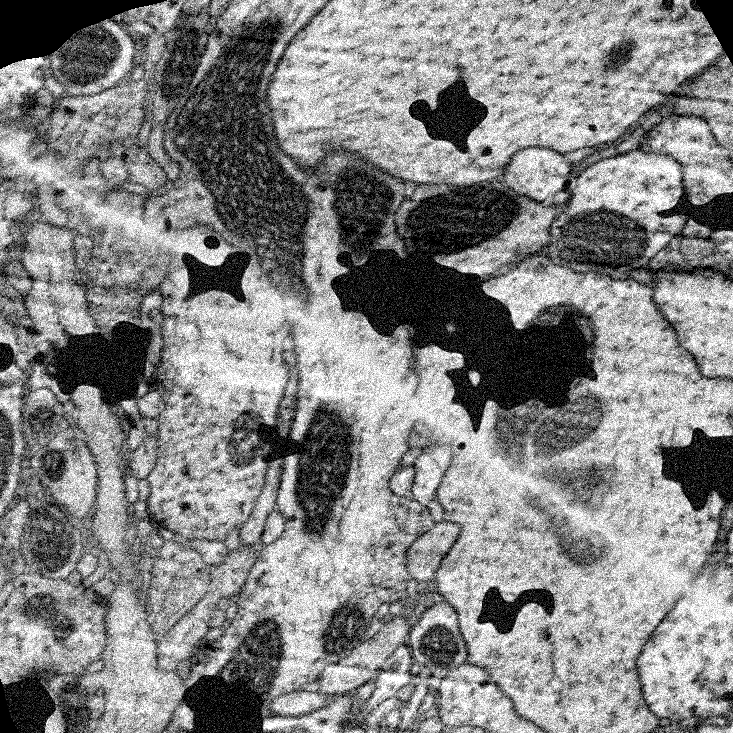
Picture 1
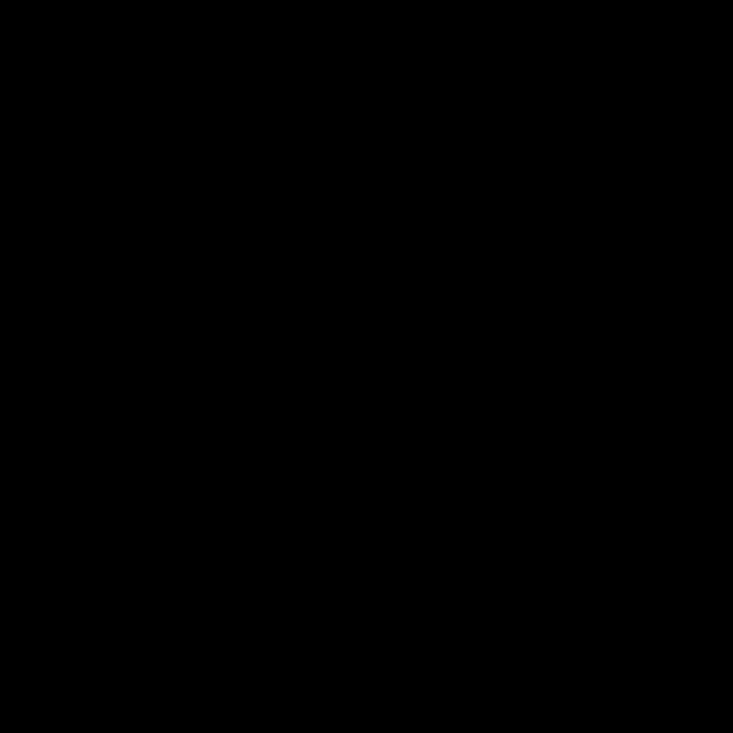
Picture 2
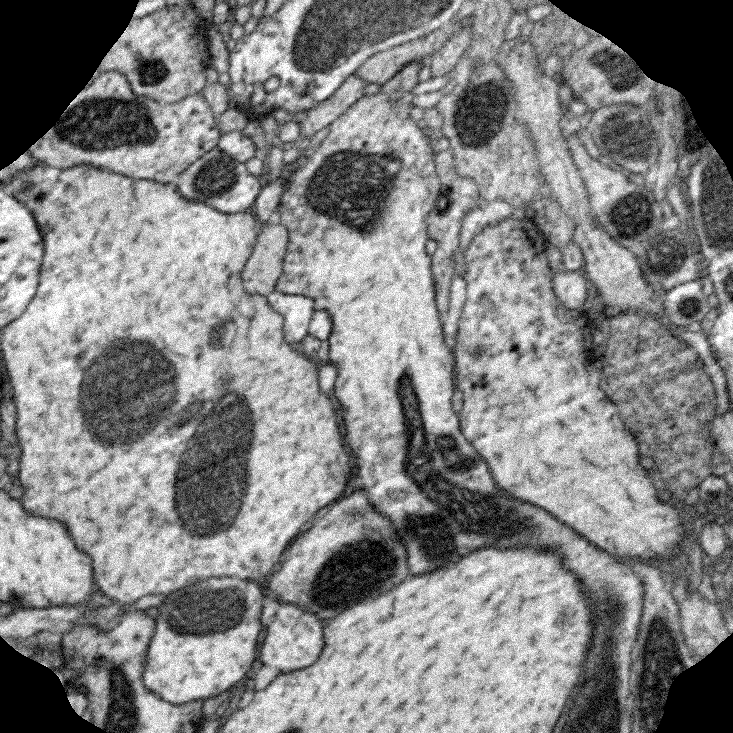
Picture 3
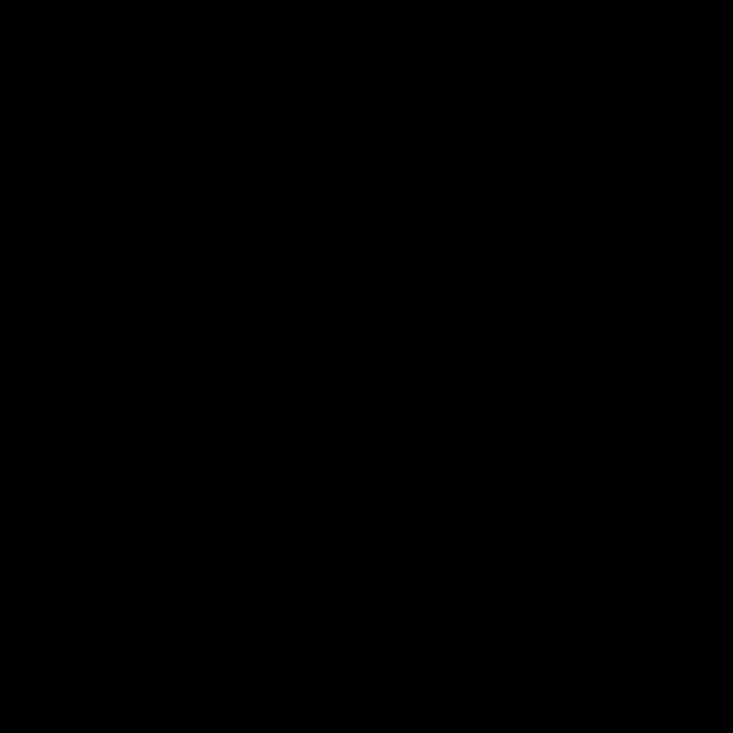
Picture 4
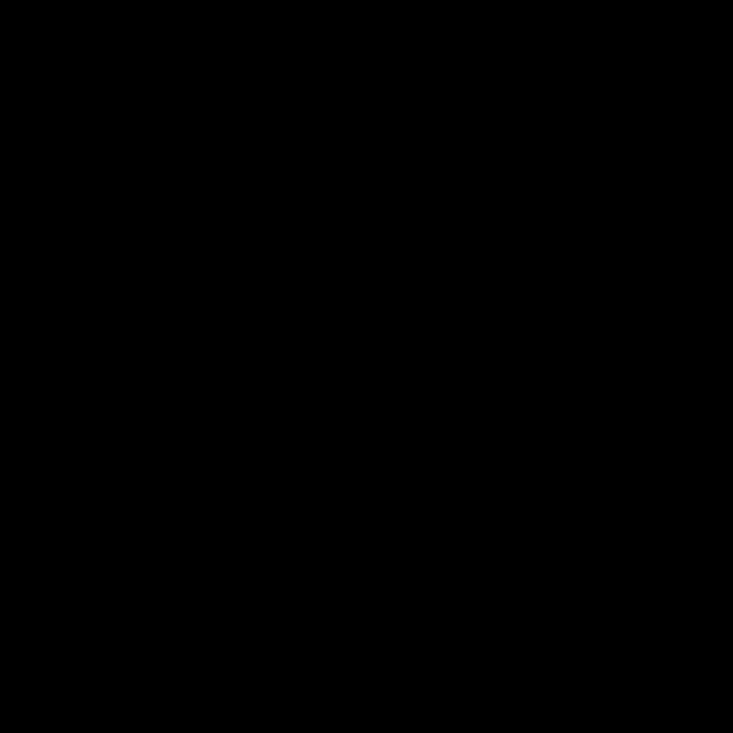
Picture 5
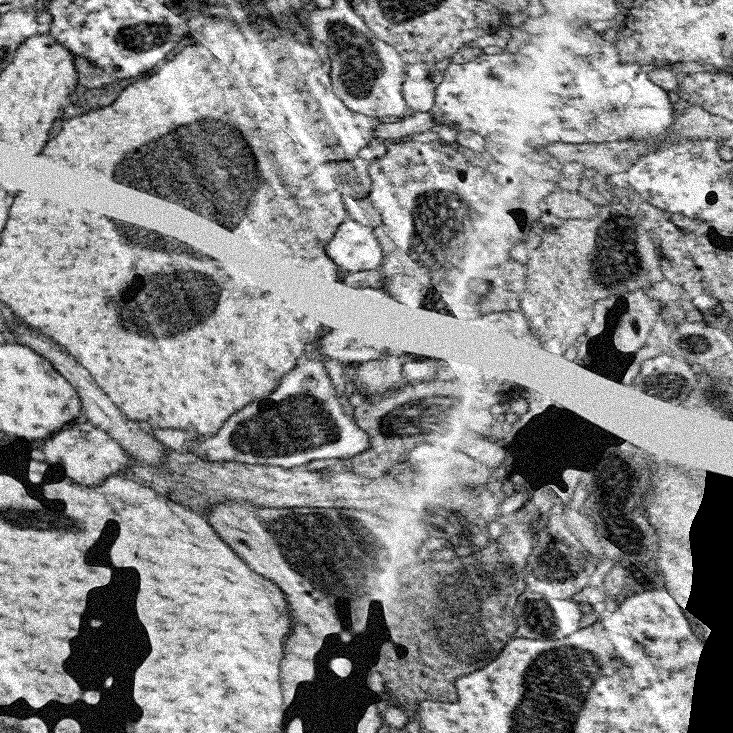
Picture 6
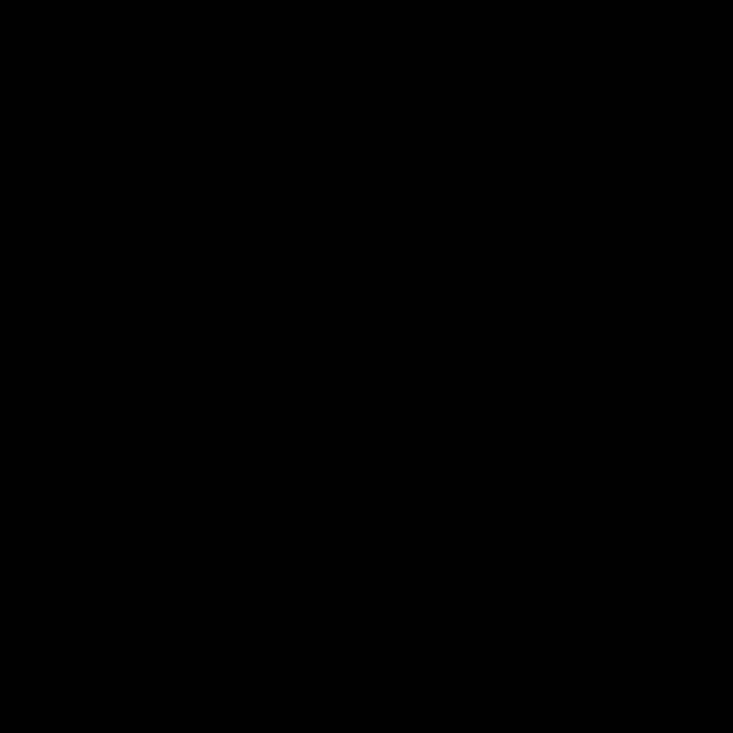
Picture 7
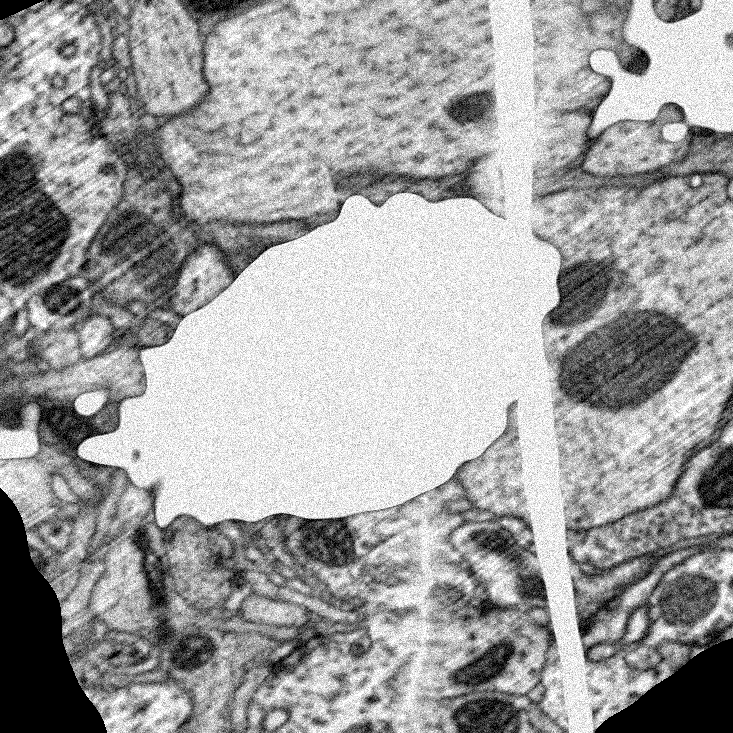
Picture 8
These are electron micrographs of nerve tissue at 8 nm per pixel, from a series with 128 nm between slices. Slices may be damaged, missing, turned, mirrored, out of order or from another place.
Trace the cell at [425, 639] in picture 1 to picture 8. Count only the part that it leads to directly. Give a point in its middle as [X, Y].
[509, 574]

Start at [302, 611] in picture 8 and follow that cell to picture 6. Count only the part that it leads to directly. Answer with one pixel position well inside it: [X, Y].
[562, 204]

